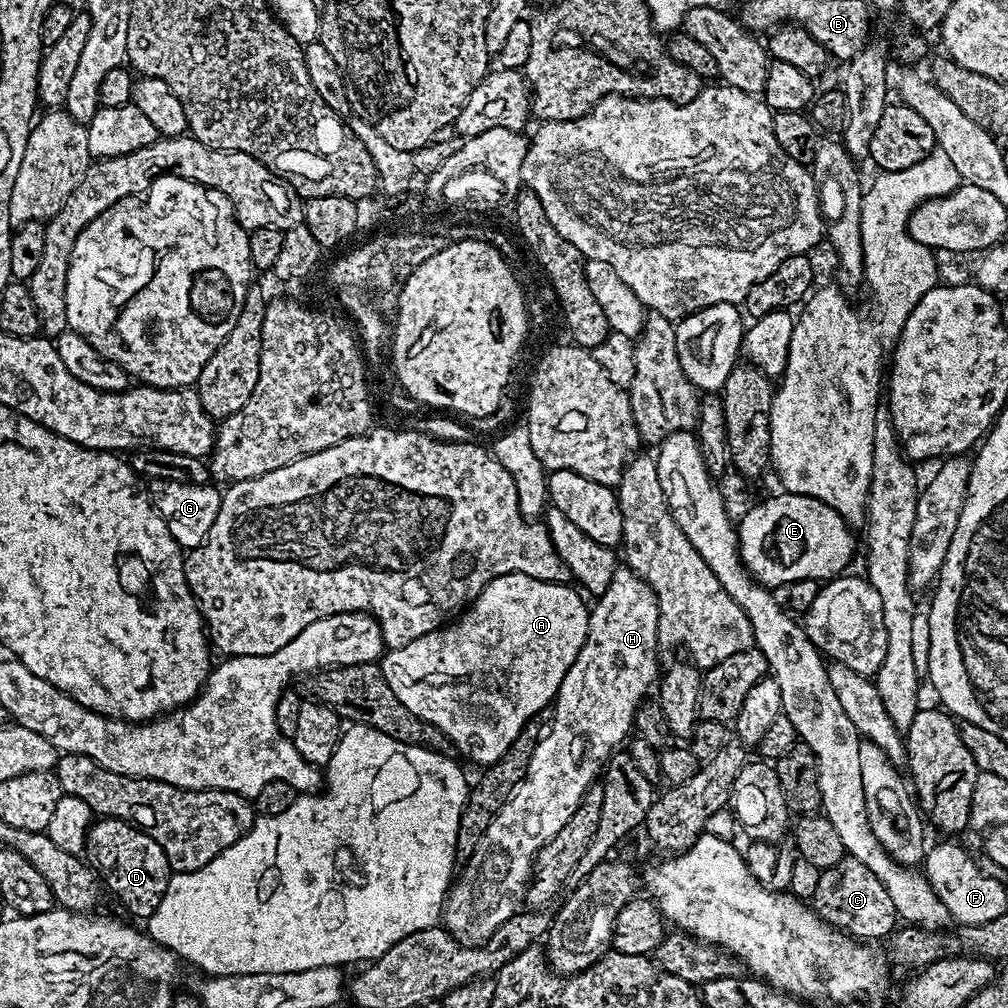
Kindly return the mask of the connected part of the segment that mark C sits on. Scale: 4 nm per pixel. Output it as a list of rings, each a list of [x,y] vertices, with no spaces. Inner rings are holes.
[[[845,855],[838,866],[823,869],[818,878],[818,890],[814,890],[810,901],[821,918],[832,927],[847,932],[865,942],[880,942],[880,939],[891,937],[898,924],[896,907],[886,894],[886,886],[858,858]]]

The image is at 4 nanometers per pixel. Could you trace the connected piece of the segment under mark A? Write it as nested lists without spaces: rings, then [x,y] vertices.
[[[517,572],[499,576],[476,595],[457,624],[445,623],[406,646],[385,651],[379,661],[380,669],[402,706],[438,726],[474,763],[493,764],[506,754],[510,742],[518,738],[530,717],[545,711],[555,701],[566,670],[585,651],[590,608],[584,605],[583,598],[568,584],[552,584]]]

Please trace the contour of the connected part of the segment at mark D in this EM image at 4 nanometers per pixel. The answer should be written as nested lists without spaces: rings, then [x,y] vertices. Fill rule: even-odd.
[[[111,818],[97,819],[88,830],[86,856],[94,865],[99,879],[106,885],[107,891],[109,888],[134,915],[152,916],[159,910],[163,900],[165,903],[173,870],[168,865],[162,846],[158,846],[154,838],[150,838],[135,824]]]

